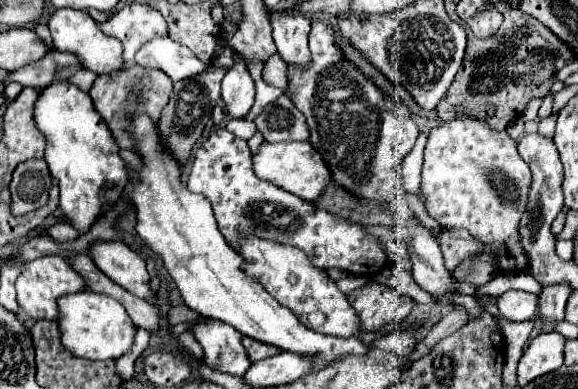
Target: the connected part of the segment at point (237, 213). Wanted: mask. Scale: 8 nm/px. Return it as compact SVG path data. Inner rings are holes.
M225 128L213 132L197 150L187 186L191 192L203 194L211 202L219 230L231 248L239 248L241 236L253 234L301 248L311 262L323 270L337 266L351 274L373 276L387 264L387 256L379 242L365 234L359 224L351 224L339 216L319 210L295 194L257 178L251 166L247 140L233 136Z

